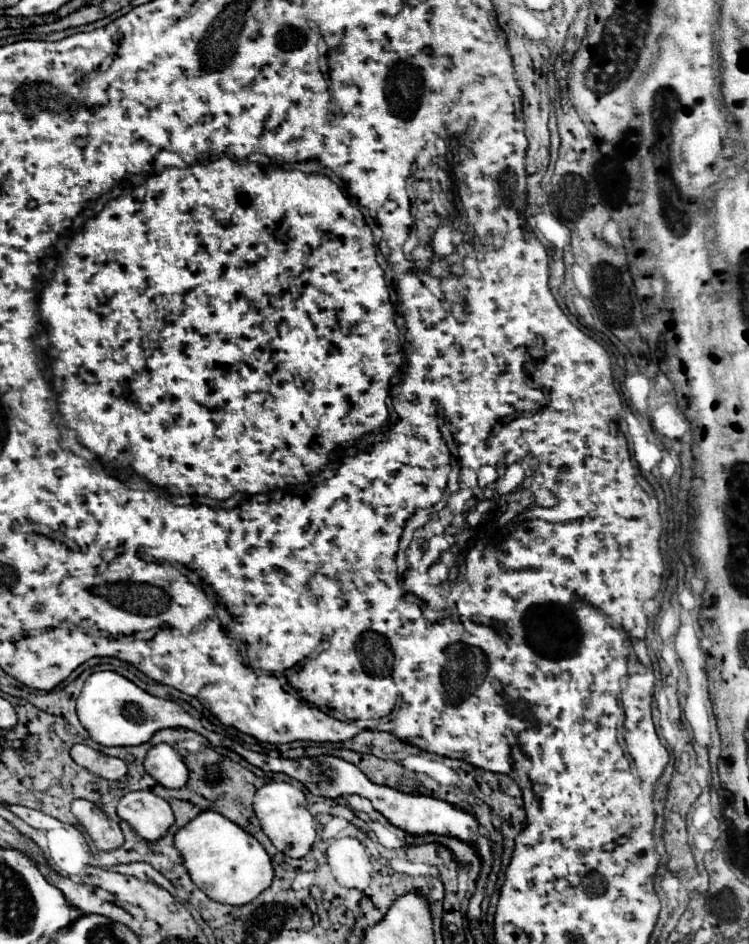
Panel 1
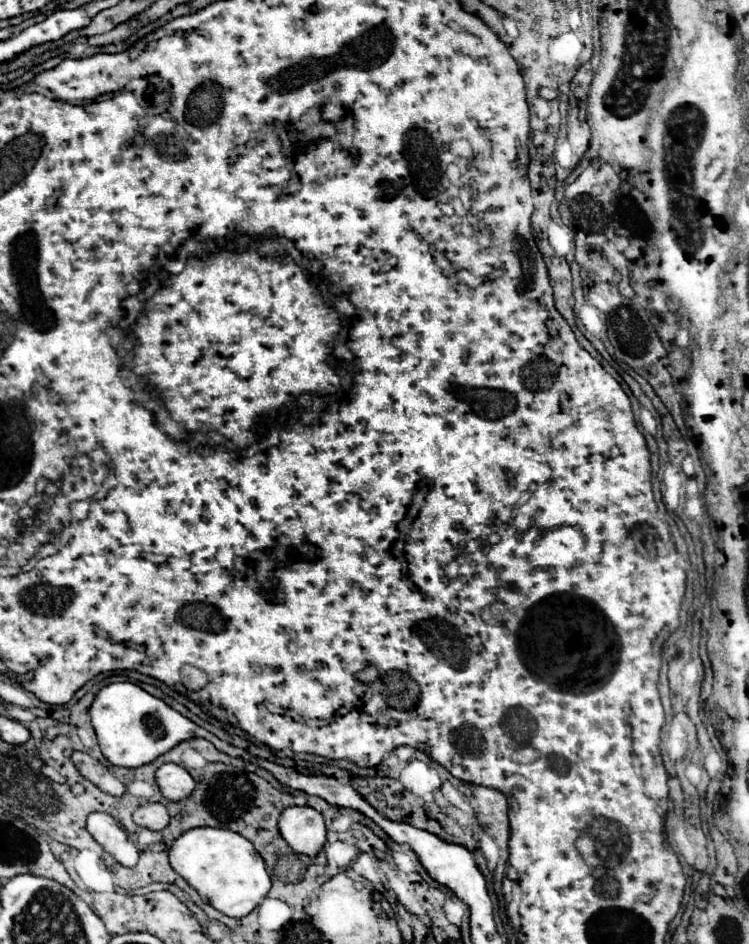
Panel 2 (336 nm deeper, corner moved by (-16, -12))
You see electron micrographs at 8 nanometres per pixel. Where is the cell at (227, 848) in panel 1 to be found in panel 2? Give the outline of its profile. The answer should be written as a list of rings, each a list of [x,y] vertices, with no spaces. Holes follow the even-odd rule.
[[[190,829],[172,843],[168,857],[172,869],[186,879],[204,901],[228,917],[246,917],[270,891],[270,875],[266,871],[264,859],[248,839],[230,829]]]

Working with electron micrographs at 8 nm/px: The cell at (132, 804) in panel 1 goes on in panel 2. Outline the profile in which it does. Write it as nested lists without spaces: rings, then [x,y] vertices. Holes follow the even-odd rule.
[[[146,803],[134,811],[134,823],[152,831],[160,831],[168,825],[170,817],[162,803]]]

